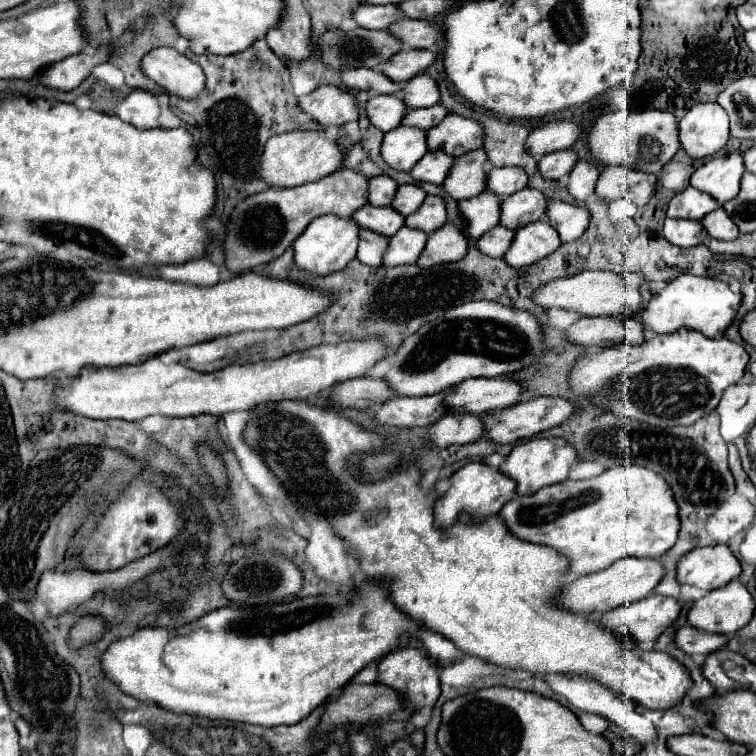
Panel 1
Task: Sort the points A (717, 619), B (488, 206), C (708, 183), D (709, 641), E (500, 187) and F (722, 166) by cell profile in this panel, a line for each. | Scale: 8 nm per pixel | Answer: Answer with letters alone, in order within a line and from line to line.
A
B
C F
D
E

